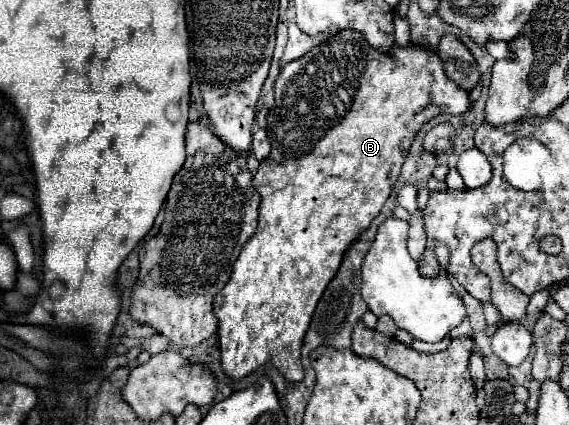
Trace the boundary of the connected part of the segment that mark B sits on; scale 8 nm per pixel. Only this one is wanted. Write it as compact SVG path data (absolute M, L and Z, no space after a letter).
M339 31L281 69L275 81L275 103L267 115L271 153L259 163L253 177L253 187L261 195L259 225L241 249L229 283L213 301L219 321L221 367L231 381L241 381L265 365L275 367L287 383L303 381L299 355L315 305L339 269L349 243L379 215L387 201L397 179L391 169L405 161L409 145L425 121L437 113L457 115L469 109L469 91L447 79L435 53L415 45L395 45L389 55L379 53L357 31Z

